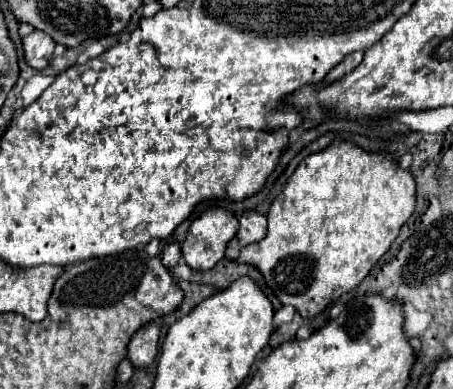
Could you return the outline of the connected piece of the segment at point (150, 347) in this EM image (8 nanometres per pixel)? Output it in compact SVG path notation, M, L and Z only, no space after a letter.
M150 322L142 326L128 344L128 360L134 368L150 366L158 354L158 334L160 334L160 322Z

